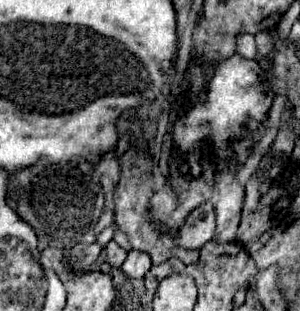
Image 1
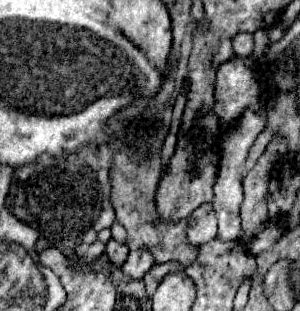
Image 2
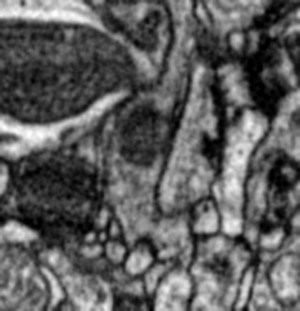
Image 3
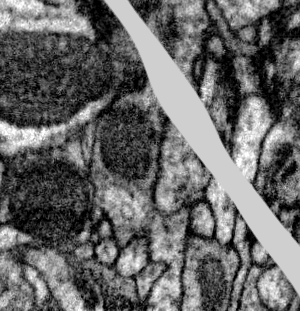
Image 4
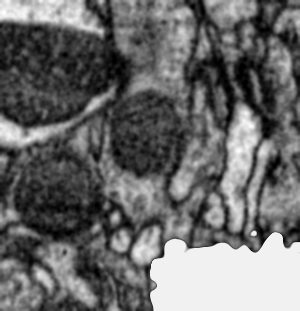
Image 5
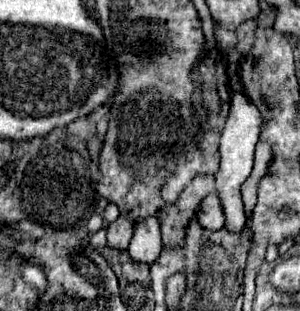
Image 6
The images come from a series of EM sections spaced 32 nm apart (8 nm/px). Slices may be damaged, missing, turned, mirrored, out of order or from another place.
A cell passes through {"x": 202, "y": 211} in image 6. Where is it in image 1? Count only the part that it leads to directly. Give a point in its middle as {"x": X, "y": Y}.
{"x": 200, "y": 228}

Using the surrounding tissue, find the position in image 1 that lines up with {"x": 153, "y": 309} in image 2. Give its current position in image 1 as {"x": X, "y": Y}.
{"x": 153, "y": 306}

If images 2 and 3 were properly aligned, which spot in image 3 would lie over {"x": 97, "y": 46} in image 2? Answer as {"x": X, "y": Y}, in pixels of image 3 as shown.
{"x": 97, "y": 44}

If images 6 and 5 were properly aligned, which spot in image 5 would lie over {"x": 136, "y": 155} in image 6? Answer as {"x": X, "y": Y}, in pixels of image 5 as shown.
{"x": 137, "y": 154}

